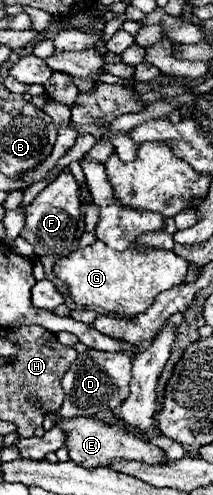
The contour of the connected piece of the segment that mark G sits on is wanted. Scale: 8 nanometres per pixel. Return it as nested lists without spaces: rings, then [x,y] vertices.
[[[100,240],[88,248],[78,248],[70,252],[66,258],[60,258],[54,264],[54,274],[68,286],[70,298],[74,300],[76,306],[126,318],[146,312],[160,292],[166,292],[168,288],[182,284],[186,272],[188,262],[176,256],[174,252],[164,250],[136,252],[136,248],[116,252]]]

